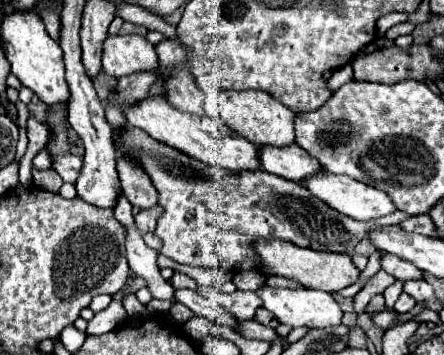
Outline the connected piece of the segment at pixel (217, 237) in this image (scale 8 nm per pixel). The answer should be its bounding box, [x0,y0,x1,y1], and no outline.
[113,126,411,272]

